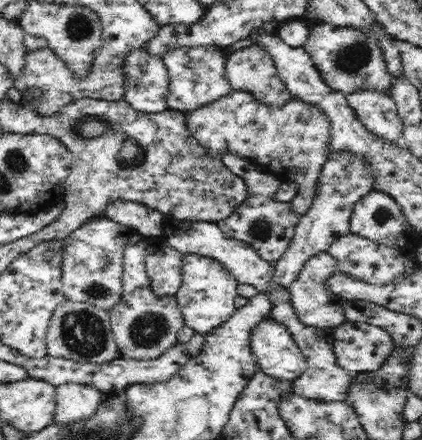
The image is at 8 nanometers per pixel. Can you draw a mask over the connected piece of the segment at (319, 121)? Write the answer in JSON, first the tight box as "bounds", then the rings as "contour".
{"bounds":[187,89,332,217],"contour":[[[233,89],[224,98],[187,114],[190,131],[214,155],[219,156],[223,150],[230,150],[242,156],[253,158],[262,166],[270,164],[272,168],[284,168],[284,172],[294,172],[294,182],[300,188],[295,190],[294,196],[289,203],[294,213],[298,214],[298,217],[305,216],[310,211],[314,198],[316,198],[316,182],[318,182],[324,163],[328,160],[329,152],[332,150],[332,121],[320,105],[305,101],[292,94],[279,105],[270,104],[268,101],[258,99],[253,92],[247,89]]]}

